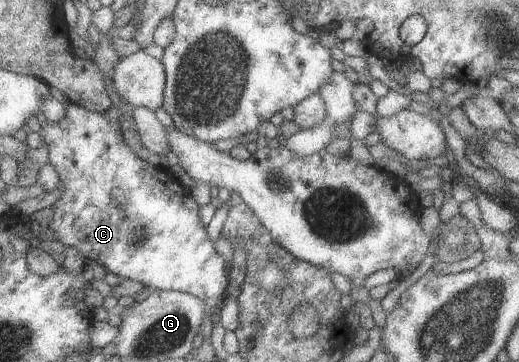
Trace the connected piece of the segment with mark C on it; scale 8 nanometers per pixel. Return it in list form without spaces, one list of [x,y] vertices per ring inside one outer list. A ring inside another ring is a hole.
[[[122,99],[122,106],[120,110],[118,108],[111,108],[105,113],[99,113],[96,111],[91,111],[70,102],[64,104],[65,117],[59,121],[44,121],[41,123],[40,136],[43,138],[43,142],[46,142],[49,146],[49,163],[53,166],[54,170],[57,171],[59,180],[61,181],[61,186],[63,191],[61,192],[60,198],[55,202],[55,209],[53,210],[53,217],[49,222],[49,228],[51,228],[54,233],[54,238],[57,240],[58,245],[71,246],[78,250],[85,259],[90,258],[100,263],[107,272],[112,272],[118,276],[124,276],[125,279],[133,280],[137,283],[142,283],[144,286],[152,289],[160,289],[161,291],[182,291],[185,293],[193,294],[203,301],[222,301],[226,296],[226,286],[228,284],[228,270],[227,264],[224,257],[217,251],[217,246],[215,243],[210,242],[208,238],[208,232],[206,232],[205,226],[202,224],[199,210],[200,207],[198,202],[192,198],[189,192],[189,188],[185,187],[179,178],[176,178],[169,168],[157,167],[156,165],[150,164],[146,160],[142,160],[140,156],[134,153],[134,150],[127,146],[124,139],[118,130],[122,126],[120,122],[120,114],[122,112],[127,113],[127,115],[133,116],[134,107],[125,99]],[[143,234],[143,239],[138,239],[136,241],[136,235],[140,236]]]

